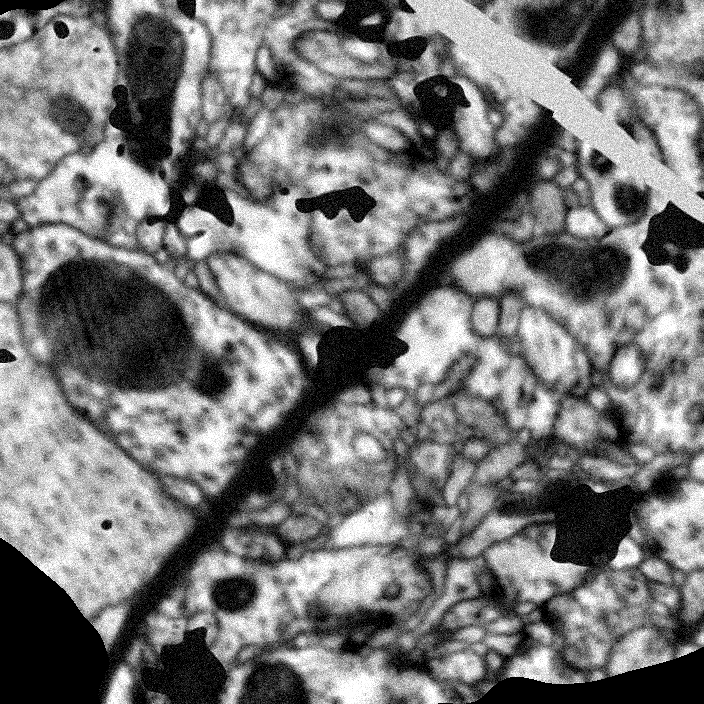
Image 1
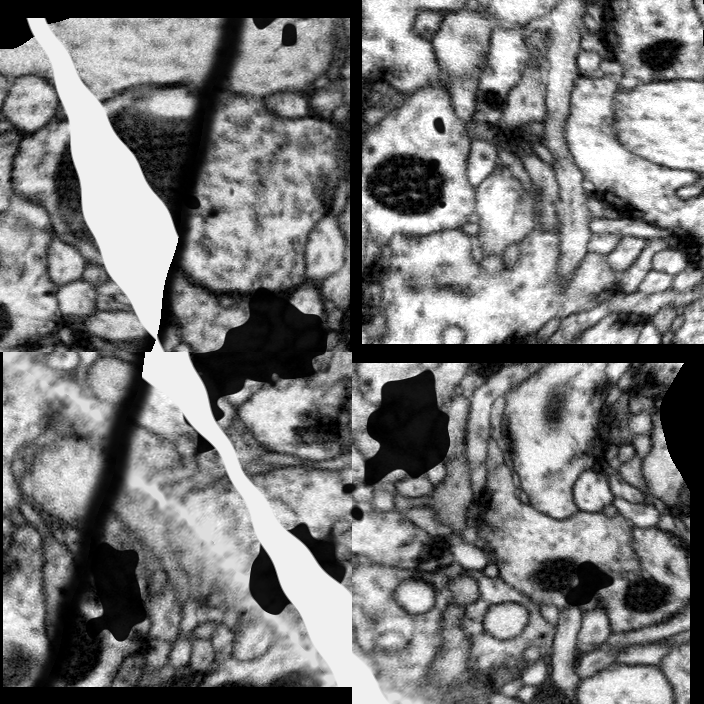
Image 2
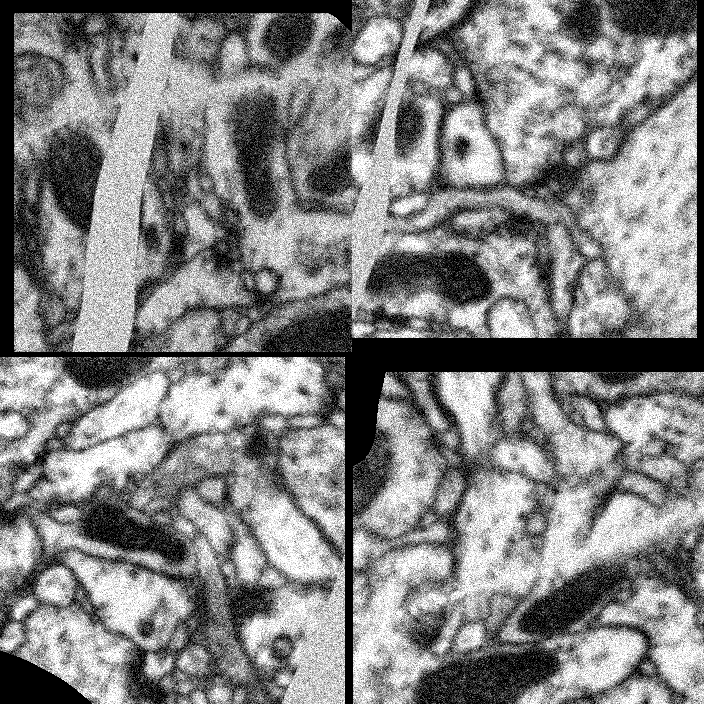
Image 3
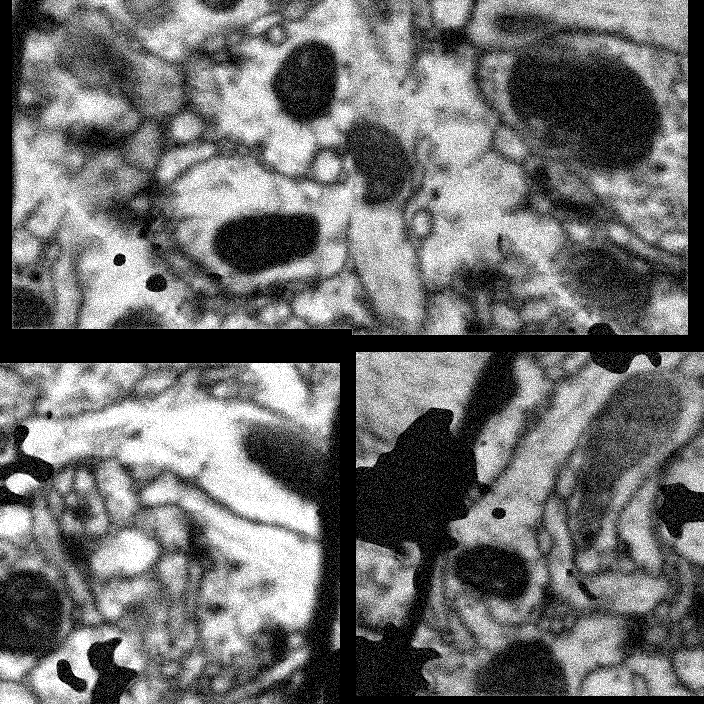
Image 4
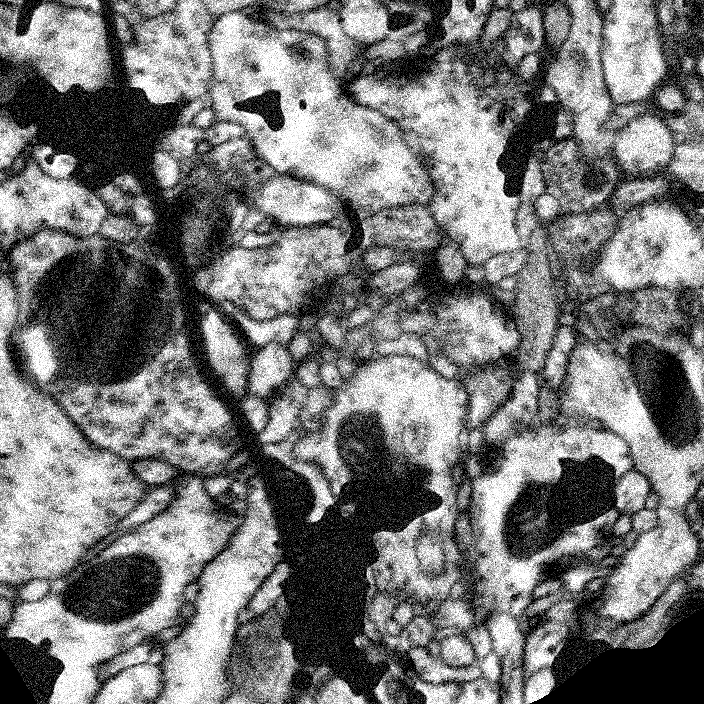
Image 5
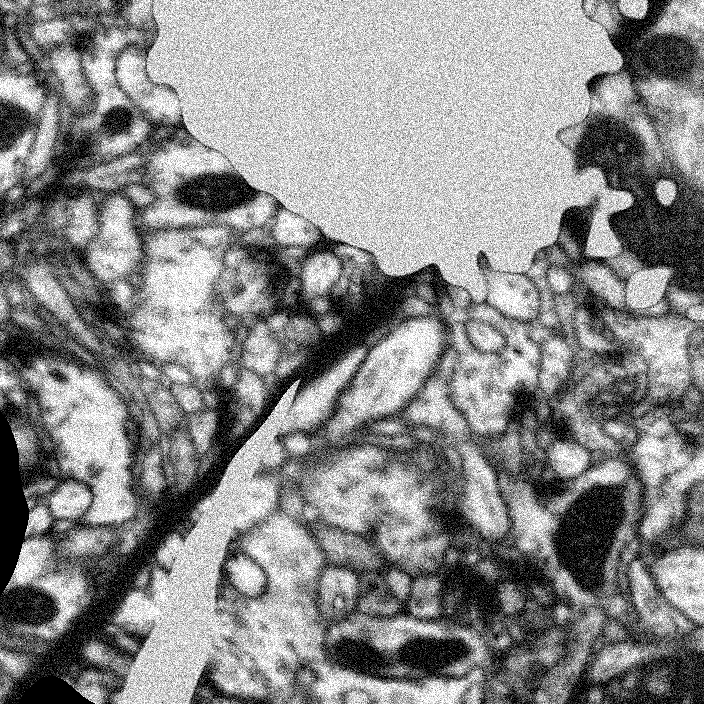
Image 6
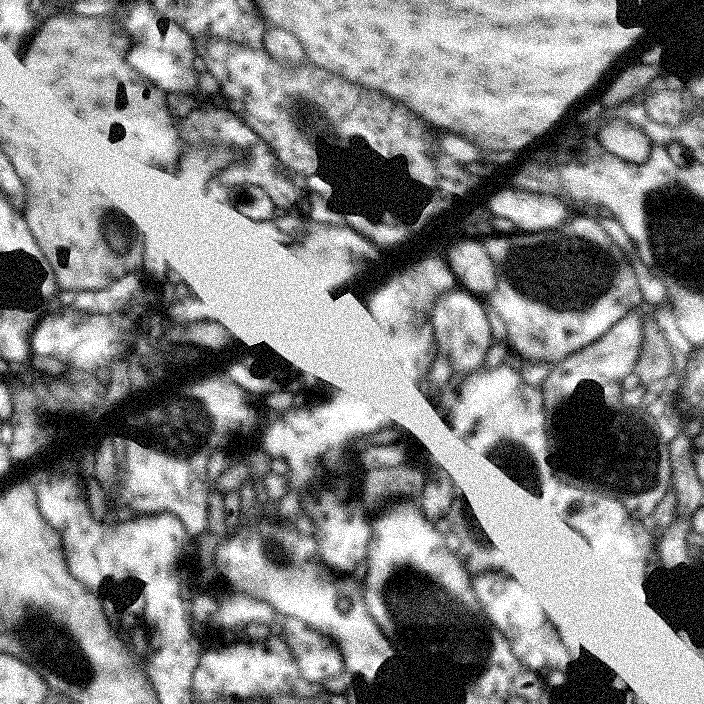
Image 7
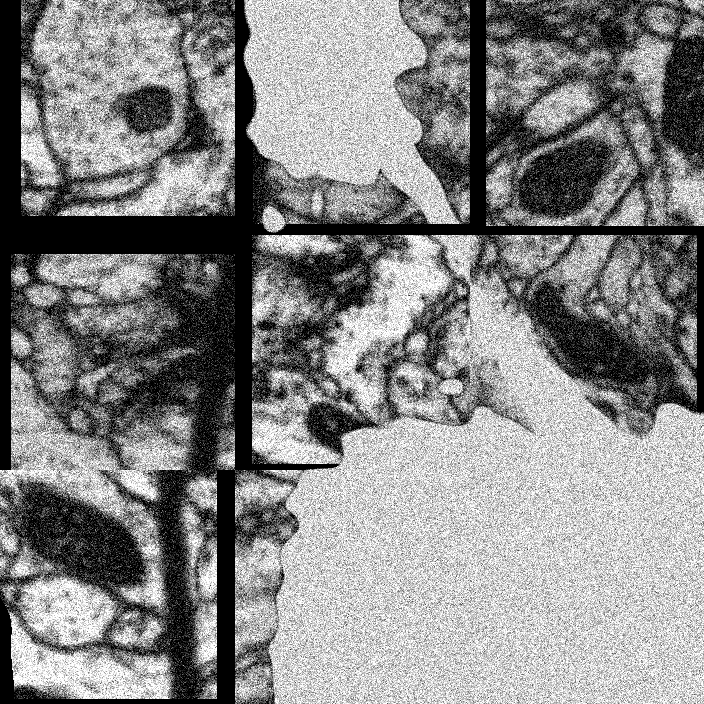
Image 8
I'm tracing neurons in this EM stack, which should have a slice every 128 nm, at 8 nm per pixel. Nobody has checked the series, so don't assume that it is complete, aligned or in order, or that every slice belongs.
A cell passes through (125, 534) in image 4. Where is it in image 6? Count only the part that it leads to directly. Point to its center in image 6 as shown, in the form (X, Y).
(567, 459)

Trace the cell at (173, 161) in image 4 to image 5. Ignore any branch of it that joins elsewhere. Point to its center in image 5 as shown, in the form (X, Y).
(555, 370)

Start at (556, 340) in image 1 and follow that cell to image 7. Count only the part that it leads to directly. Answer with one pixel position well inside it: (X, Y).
(538, 643)

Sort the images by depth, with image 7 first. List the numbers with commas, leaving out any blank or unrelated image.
7, 8, 3, 1, 6, 2, 5, 4

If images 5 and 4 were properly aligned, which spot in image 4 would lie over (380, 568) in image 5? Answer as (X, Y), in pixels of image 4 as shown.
(596, 632)

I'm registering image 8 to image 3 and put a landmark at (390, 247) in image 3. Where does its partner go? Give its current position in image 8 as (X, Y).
(677, 131)

